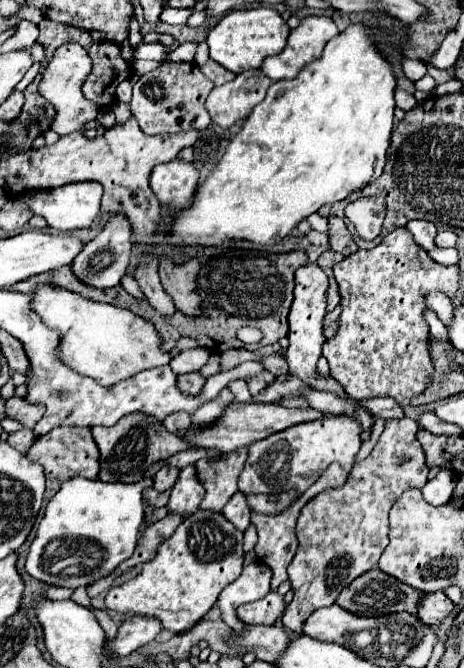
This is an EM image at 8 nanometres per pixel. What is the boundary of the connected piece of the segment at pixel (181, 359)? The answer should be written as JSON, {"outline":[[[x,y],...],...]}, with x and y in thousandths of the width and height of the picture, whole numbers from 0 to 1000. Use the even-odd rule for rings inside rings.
{"outline":[[[425,521],[425,524],[394,524],[386,533],[369,539],[369,551],[377,560],[403,560],[403,557],[429,557],[450,539],[450,524]]]}

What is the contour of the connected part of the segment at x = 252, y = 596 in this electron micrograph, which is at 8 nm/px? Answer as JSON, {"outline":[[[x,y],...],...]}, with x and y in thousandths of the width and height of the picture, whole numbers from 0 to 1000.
{"outline":[[[545,841],[528,847],[519,862],[472,889],[468,904],[476,913],[476,925],[502,940],[506,949],[528,946],[528,937],[506,925],[506,910],[567,895],[580,886],[580,868],[584,868],[584,853],[567,847],[567,841]]]}

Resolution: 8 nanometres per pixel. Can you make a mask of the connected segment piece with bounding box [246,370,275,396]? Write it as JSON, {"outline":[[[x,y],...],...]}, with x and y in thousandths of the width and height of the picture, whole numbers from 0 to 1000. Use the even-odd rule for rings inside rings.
{"outline":[[[569,554],[560,560],[532,566],[530,572],[537,579],[537,585],[543,593],[554,593],[580,578],[580,575],[593,567],[593,563],[588,563],[584,558],[575,557],[575,554]]]}

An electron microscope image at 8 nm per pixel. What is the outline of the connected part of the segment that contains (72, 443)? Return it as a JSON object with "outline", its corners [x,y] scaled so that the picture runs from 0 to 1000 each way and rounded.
{"outline":[[[119,641],[93,653],[80,653],[71,668],[58,674],[58,686],[67,692],[84,692],[97,701],[97,716],[101,716],[101,734],[97,746],[110,749],[127,728],[162,713],[179,713],[192,719],[209,719],[213,710],[213,674],[205,668],[205,659],[196,653],[196,644],[188,641]]]}

